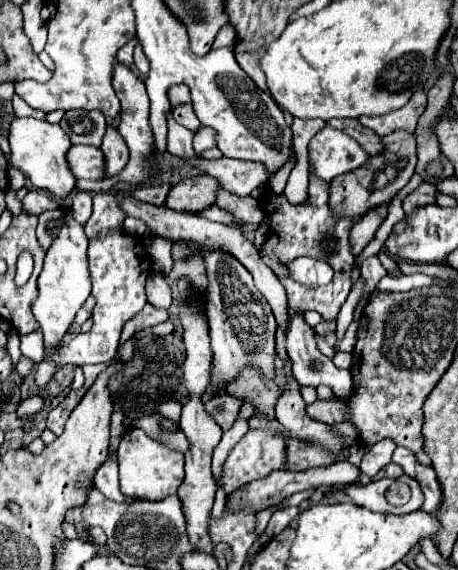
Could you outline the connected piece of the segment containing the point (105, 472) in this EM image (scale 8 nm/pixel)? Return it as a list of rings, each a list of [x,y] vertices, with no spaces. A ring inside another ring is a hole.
[[[109,453],[107,461],[101,465],[101,469],[97,469],[93,483],[111,501],[125,501],[125,503],[135,503],[137,501],[137,497],[125,497],[119,491],[119,473],[116,453]]]

